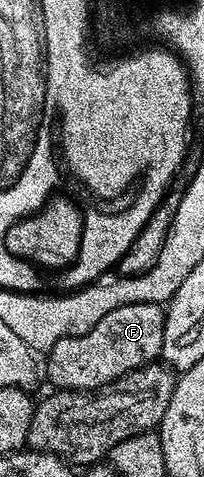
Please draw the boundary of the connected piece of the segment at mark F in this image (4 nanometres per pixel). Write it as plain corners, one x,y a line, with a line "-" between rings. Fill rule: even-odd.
158,302
131,303
119,307
111,311
111,315
103,315
103,319
99,319
91,331
59,339
59,343
55,343
55,347
47,353
49,377
57,384
54,386
58,390
104,390
132,374
133,370
156,362
161,357
164,326
165,309

